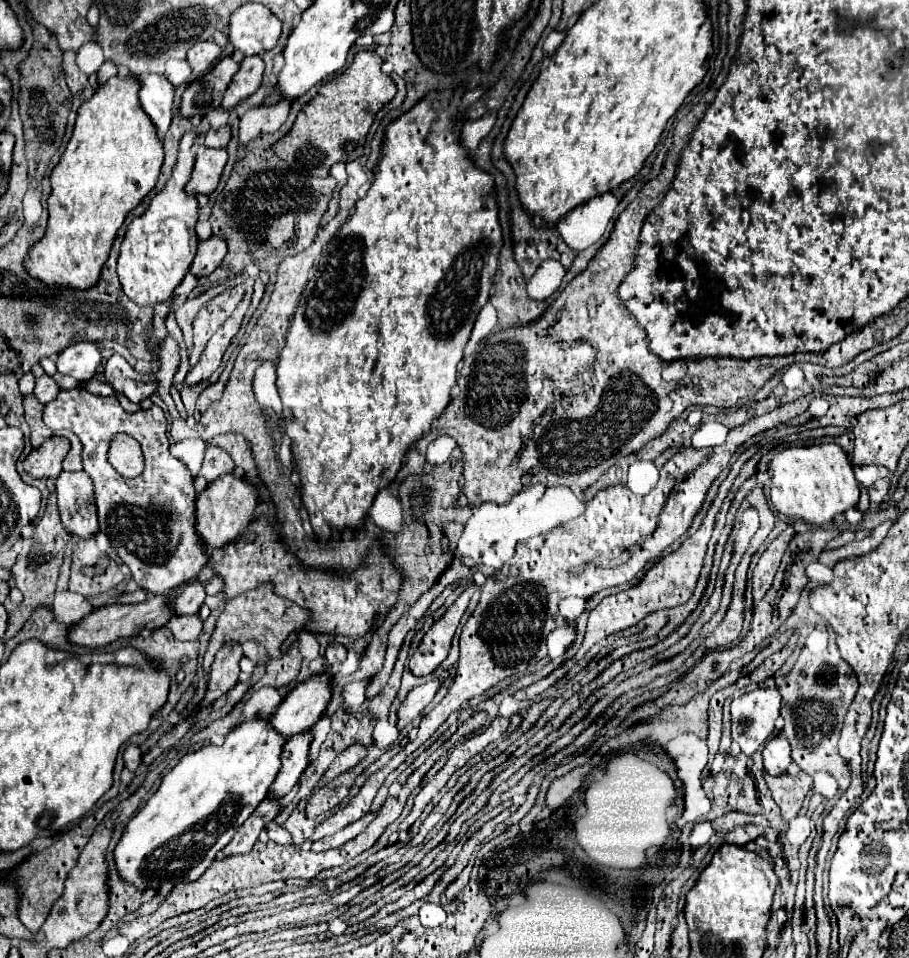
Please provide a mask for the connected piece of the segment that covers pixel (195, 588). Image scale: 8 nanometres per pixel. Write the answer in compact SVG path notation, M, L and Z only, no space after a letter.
M199 581L185 585L183 593L175 599L173 607L177 607L177 615L195 615L205 599L205 587Z

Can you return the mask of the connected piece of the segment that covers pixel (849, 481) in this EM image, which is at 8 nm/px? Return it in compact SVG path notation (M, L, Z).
M837 443L789 447L777 453L769 463L771 489L769 499L773 507L795 519L803 519L811 525L827 525L835 515L845 513L859 501L859 485L853 475L847 453Z

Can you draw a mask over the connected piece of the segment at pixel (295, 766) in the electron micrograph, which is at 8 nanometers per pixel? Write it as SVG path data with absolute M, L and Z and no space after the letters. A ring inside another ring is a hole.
M311 731L287 739L285 751L281 753L281 775L277 775L273 787L269 787L269 795L277 795L277 799L283 799L299 783L299 777L307 767L309 745L311 745Z

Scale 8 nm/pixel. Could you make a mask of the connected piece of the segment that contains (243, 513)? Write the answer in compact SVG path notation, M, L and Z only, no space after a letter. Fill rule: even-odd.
M233 473L221 475L213 483L209 483L205 491L197 495L197 503L195 503L197 535L201 537L207 549L223 547L231 543L233 539L237 539L241 531L245 531L245 527L253 521L255 507L257 507L257 487L255 485L249 485L241 477L233 477Z

